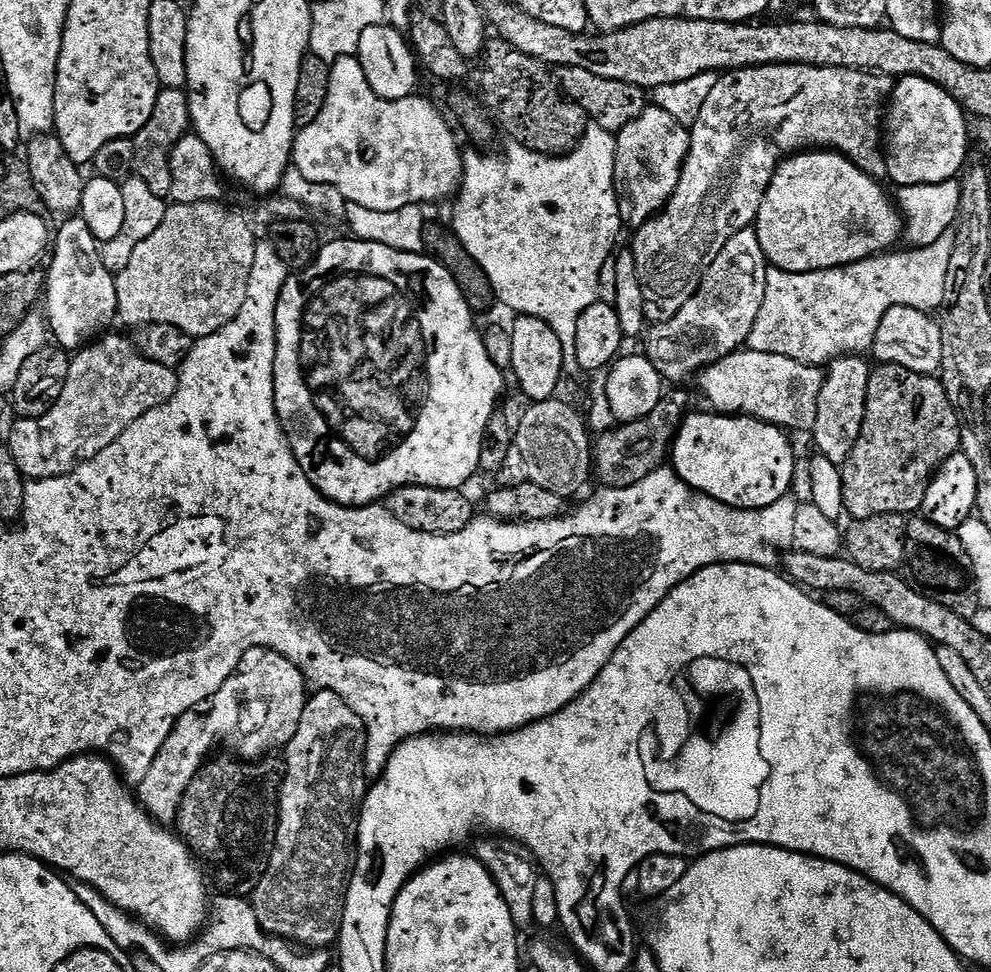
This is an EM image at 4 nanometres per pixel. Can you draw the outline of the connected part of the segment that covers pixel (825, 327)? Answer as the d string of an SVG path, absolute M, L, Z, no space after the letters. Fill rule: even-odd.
M949 230L938 238L938 242L930 242L930 246L925 248L909 247L908 252L892 250L868 260L859 260L856 264L847 264L844 268L821 272L784 272L781 268L769 267L766 298L754 322L754 330L750 330L747 347L753 352L782 354L813 366L827 366L840 356L867 353L878 334L878 326L882 326L882 318L886 318L886 310L906 306L932 314L943 305L955 236L955 231Z

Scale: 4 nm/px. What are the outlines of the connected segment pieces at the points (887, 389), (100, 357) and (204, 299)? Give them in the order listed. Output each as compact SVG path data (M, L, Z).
M880 364L871 369L865 421L862 432L845 461L840 477L844 495L844 511L852 520L874 518L878 514L907 517L924 507L928 483L936 469L960 452L960 415L950 402L943 383L935 375L918 374L897 364Z
M104 334L95 342L79 349L71 357L69 376L62 387L61 396L49 412L41 417L17 419L12 433L6 438L6 445L18 470L28 480L45 480L55 476L65 476L82 460L94 458L110 442L114 442L138 418L150 414L158 406L162 406L176 392L177 373L173 369L159 365L144 357L134 346L133 341L126 335L112 336Z
M221 201L172 204L162 223L134 250L129 265L117 273L117 317L129 328L152 323L171 324L197 340L216 333L242 310L258 241L247 220Z

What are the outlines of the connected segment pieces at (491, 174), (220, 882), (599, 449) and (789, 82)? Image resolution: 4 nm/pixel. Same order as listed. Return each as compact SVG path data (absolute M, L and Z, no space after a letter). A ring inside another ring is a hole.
M596 128L585 132L576 147L567 156L543 156L526 146L515 142L509 143L509 148L505 150L504 156L483 156L480 152L463 153L464 158L464 179L458 195L455 197L456 205L452 208L452 221L450 227L456 233L456 237L466 246L470 258L482 266L486 278L490 278L490 286L494 290L497 301L512 311L512 314L521 316L533 316L546 322L554 333L558 334L558 339L562 343L563 354L566 358L576 356L576 337L578 320L585 313L586 308L594 306L601 299L600 275L604 272L604 267L609 267L610 257L613 255L612 247L616 244L616 239L620 236L622 225L620 222L620 207L616 201L616 179L614 178L614 166L616 165L616 137L613 133L607 132L605 128Z
M239 758L216 759L209 759L194 778L194 782L190 782L174 824L184 843L207 865L210 872L212 867L212 872L216 875L216 884L220 887L219 891L225 896L248 898L256 888L256 881L264 877L264 870L268 867L268 857L272 854L272 844L276 841L282 768L277 761L275 764L275 759L272 758L263 762L245 762Z
M665 391L664 396L658 402L658 406L654 406L654 410L650 410L650 414L646 414L646 418L638 418L629 424L621 423L620 428L613 430L609 436L604 436L601 440L597 439L594 444L594 476L599 483L606 488L629 488L638 482L649 479L652 473L658 471L660 467L669 459L672 442L676 438L676 432L680 428L680 424L684 421L684 417L689 415L688 396L684 392Z
M767 64L761 68L738 68L723 73L719 77L717 85L714 86L714 90L710 90L709 97L706 98L697 120L691 124L690 150L688 157L684 159L684 169L670 202L654 219L647 220L641 228L635 229L633 236L636 237L630 244L630 250L634 254L634 266L638 270L638 282L642 286L645 321L652 326L670 322L670 318L674 318L674 314L678 314L678 310L682 310L682 306L686 306L686 302L690 302L690 298L694 298L710 262L714 262L714 258L718 258L718 254L722 254L722 246L726 246L726 242L730 242L730 238L734 238L734 234L738 234L738 230L746 230L755 225L756 215L762 206L766 190L774 178L776 167L785 158L805 150L831 150L839 152L841 156L854 162L854 166L858 166L858 170L870 174L876 180L883 181L888 175L888 161L885 149L882 147L882 121L886 116L886 105L891 97L893 87L893 77L882 76L879 72L859 72L849 68L819 68L809 64Z

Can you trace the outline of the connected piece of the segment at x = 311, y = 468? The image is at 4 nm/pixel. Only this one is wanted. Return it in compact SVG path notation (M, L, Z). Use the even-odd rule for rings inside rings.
M355 238L347 239L348 240L332 240L329 244L327 241L327 243L321 247L320 253L312 259L311 264L309 264L307 268L299 269L295 274L289 275L284 289L282 290L282 294L278 298L278 306L276 307L276 357L274 358L274 402L276 403L276 413L280 419L280 425L284 427L284 436L287 438L288 444L292 448L294 458L298 462L298 466L302 466L302 470L306 474L306 478L309 482L311 482L325 498L333 500L336 504L341 504L344 508L366 508L375 505L377 502L383 501L391 492L396 492L400 488L409 488L410 486L463 489L465 487L463 484L466 483L472 475L477 475L477 473L480 472L482 438L484 437L486 426L494 414L494 410L501 403L502 397L505 395L505 373L491 361L490 354L486 354L486 346L484 345L484 337L481 329L476 329L477 317L470 310L470 306L466 306L466 298L462 298L462 290L458 290L454 278L450 278L450 274L439 262L433 260L432 257L427 254L394 250L390 246L382 246L378 242L370 242L369 240L357 240Z

